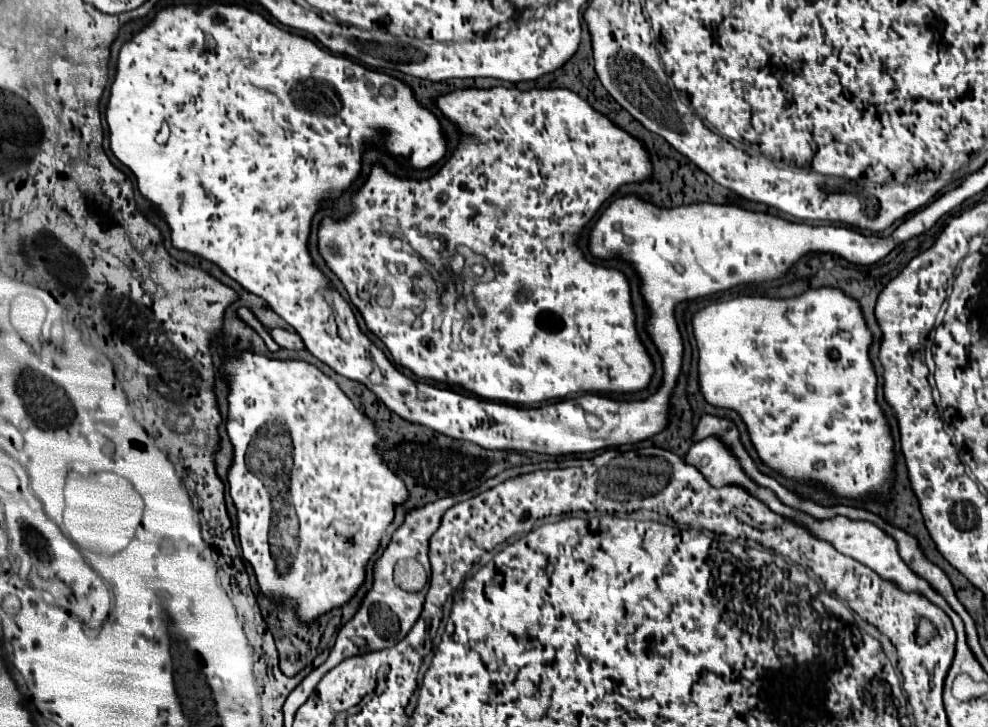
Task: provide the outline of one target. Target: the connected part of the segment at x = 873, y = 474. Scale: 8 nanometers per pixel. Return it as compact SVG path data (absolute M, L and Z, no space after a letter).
M817 288L809 290L801 296L790 298L773 298L765 295L738 296L731 300L711 304L703 310L699 310L693 316L693 333L699 346L699 384L705 400L713 406L721 408L733 408L741 414L743 422L749 428L751 442L755 450L759 452L759 458L775 468L777 472L789 476L789 478L815 478L821 482L827 490L845 496L845 498L863 498L863 496L879 496L879 500L889 500L889 488L893 482L893 440L889 434L887 420L883 418L881 408L875 400L875 388L877 388L877 376L871 366L871 360L867 356L869 344L871 344L871 332L865 326L863 314L859 304L845 296L837 288Z

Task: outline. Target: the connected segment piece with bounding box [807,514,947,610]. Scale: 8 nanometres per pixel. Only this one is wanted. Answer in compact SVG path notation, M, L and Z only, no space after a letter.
M811 514L809 516L809 530L815 534L815 536L825 536L825 540L829 540L839 552L859 560L861 564L869 566L873 572L877 572L881 578L885 580L893 580L897 582L903 590L915 590L915 592L921 592L925 594L931 602L935 602L939 608L947 608L945 606L945 600L941 598L941 594L925 580L921 578L919 574L915 574L907 564L905 560L899 556L899 550L897 550L897 540L893 536L889 536L885 530L881 530L879 526L875 526L873 522L869 520L851 520L847 516L833 516L833 518L827 518L827 520L819 520Z

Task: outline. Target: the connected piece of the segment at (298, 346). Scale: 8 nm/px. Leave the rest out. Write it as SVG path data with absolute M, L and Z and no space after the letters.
M273 328L271 330L271 336L273 336L273 340L281 348L287 348L287 350L305 350L305 342L295 332L287 332L287 330L281 330L281 328Z

